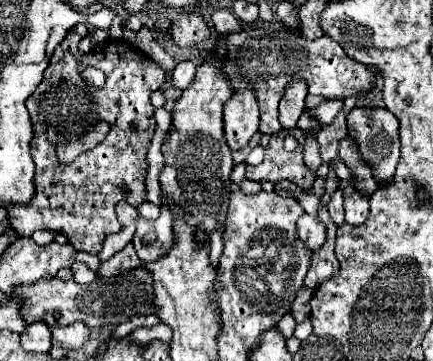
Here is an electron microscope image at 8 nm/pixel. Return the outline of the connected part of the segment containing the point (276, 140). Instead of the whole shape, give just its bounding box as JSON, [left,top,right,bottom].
[247,129,315,189]

